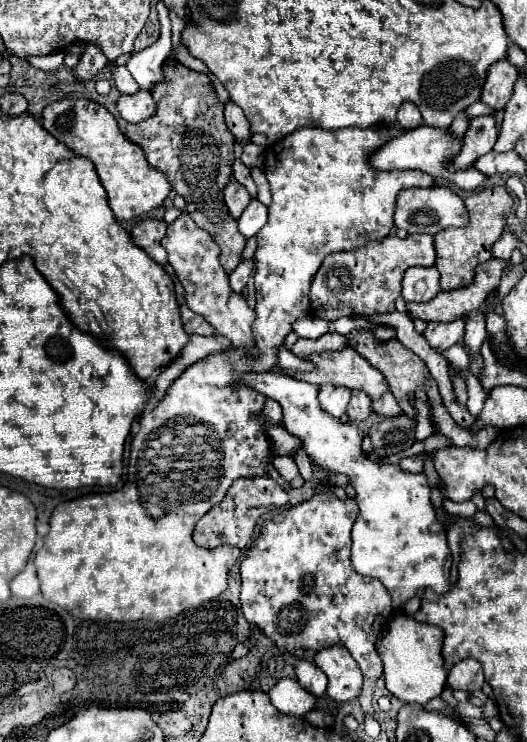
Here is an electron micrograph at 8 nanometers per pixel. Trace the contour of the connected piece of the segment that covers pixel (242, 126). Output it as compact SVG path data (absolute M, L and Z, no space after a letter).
M228 102L224 108L224 114L226 114L226 124L228 124L230 132L238 140L246 140L250 136L250 124L248 124L246 116L242 114L242 108L236 106L234 102Z

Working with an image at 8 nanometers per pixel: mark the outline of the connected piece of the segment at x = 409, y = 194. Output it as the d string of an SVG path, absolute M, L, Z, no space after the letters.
M430 186L430 188L408 188L398 194L394 226L404 228L408 234L436 234L450 226L468 226L468 212L464 200L456 196L446 186Z

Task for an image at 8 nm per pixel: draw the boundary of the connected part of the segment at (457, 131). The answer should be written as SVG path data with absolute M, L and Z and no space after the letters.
M460 110L460 112L462 112L462 114L460 114L460 116L456 116L456 118L454 118L454 122L450 125L450 129L457 138L463 136L466 132L466 128L468 128L468 122L472 120L472 118L468 118L468 116L466 116L466 110Z

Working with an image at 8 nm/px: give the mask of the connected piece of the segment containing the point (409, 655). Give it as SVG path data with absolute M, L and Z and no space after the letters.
M396 614L388 624L382 640L378 642L378 654L384 662L384 680L386 688L402 702L426 704L428 700L442 694L446 686L448 672L442 658L442 640L444 630L432 624L416 622L412 616Z

